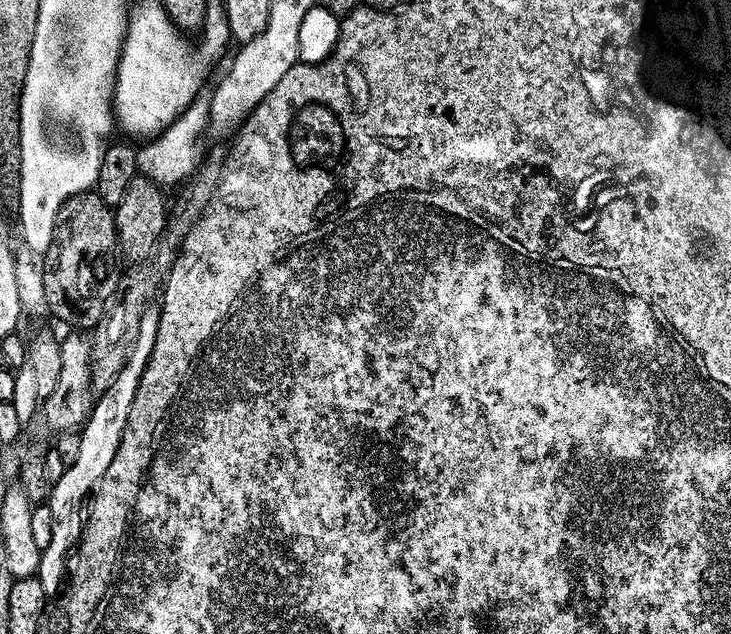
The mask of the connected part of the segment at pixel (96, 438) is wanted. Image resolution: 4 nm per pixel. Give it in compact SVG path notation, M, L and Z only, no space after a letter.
M156 310L145 312L142 326L138 330L136 345L133 346L124 369L105 392L99 393L98 399L92 406L92 415L79 433L80 449L76 452L76 464L69 463L64 469L62 478L55 481L52 486L52 495L46 504L53 510L53 541L50 548L42 552L38 573L42 590L46 590L49 598L59 597L65 587L66 577L70 572L70 553L79 545L80 537L84 534L86 505L94 490L99 488L100 479L106 474L106 470L110 470L110 462L114 462L122 446L128 419L134 410L134 400L142 392L140 383L144 372L153 363L152 355L154 346L158 342L159 329L160 312Z

